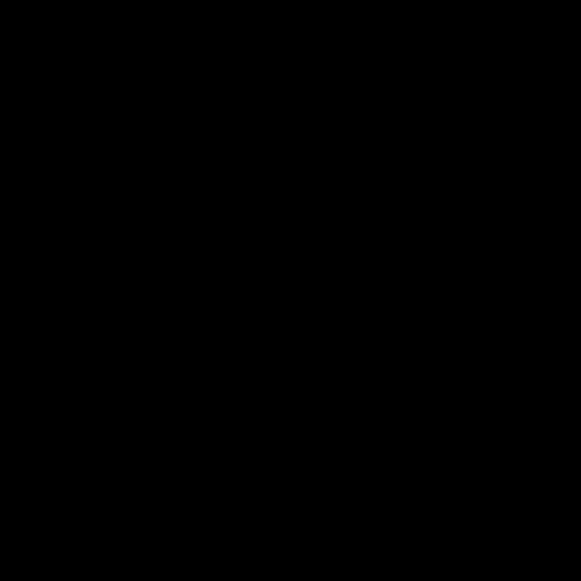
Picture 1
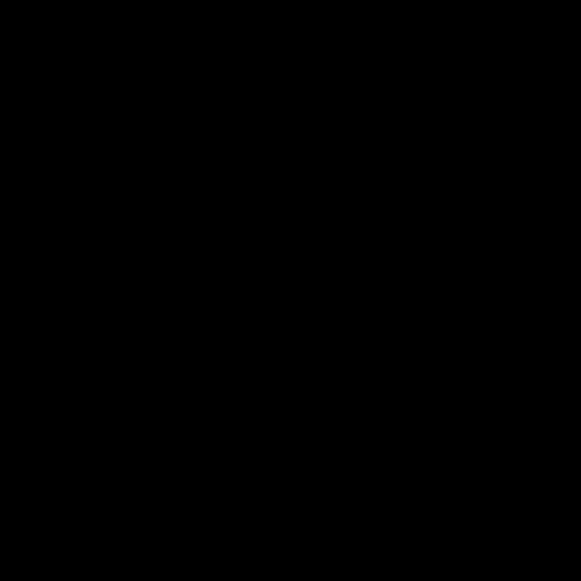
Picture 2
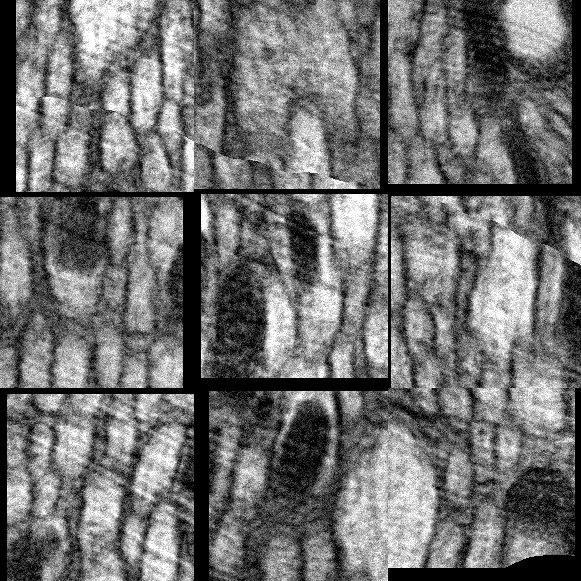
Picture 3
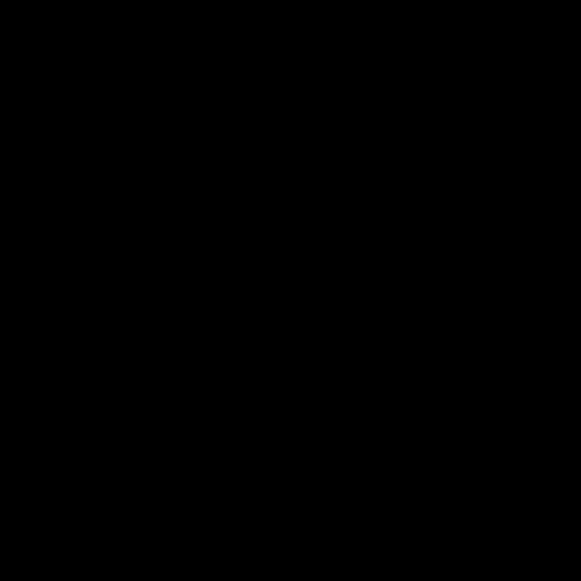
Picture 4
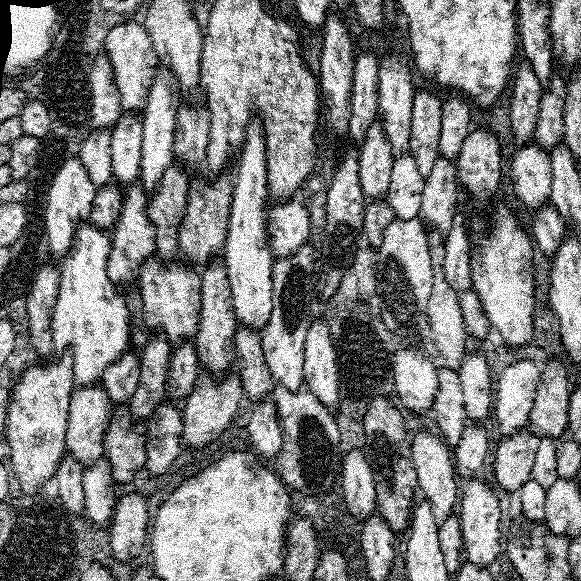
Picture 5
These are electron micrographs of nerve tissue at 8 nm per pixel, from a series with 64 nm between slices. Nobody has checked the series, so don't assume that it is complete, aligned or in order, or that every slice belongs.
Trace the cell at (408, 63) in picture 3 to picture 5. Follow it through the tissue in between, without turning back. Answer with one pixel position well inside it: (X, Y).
(158, 127)

